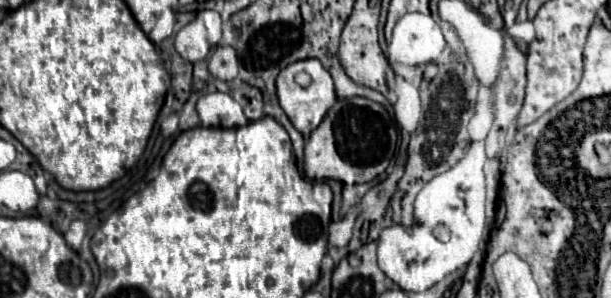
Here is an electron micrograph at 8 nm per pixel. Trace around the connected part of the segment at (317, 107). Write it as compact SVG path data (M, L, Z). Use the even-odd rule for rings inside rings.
M313 58L293 62L279 72L279 76L277 76L277 98L279 98L279 106L283 108L283 112L291 120L291 124L303 134L305 140L309 138L313 128L317 128L317 124L321 124L323 116L327 114L327 110L337 100L331 74L323 68L323 64L319 60L313 60ZM299 76L305 76L305 82L299 80Z

